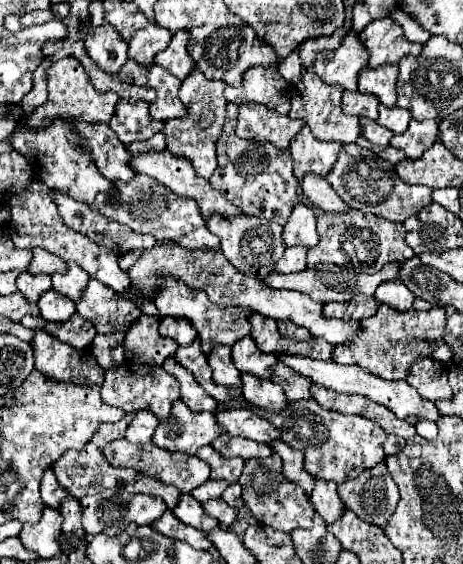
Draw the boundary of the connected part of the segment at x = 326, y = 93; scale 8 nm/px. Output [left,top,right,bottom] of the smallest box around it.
[291,26,359,144]

